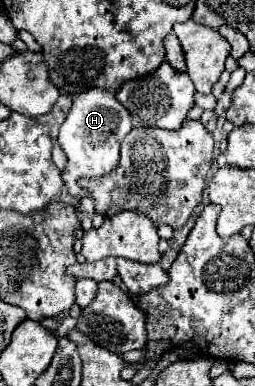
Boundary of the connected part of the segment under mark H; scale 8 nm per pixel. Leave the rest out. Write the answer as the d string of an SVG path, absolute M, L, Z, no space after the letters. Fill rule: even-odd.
M90 88L90 92L82 92L74 96L74 104L60 126L58 142L68 158L66 168L62 172L62 180L70 192L72 198L82 198L90 196L78 186L78 178L90 176L90 178L100 178L104 174L110 174L118 166L120 160L120 142L124 136L132 130L130 124L130 114L128 110L116 100L114 92L102 90L102 88Z

